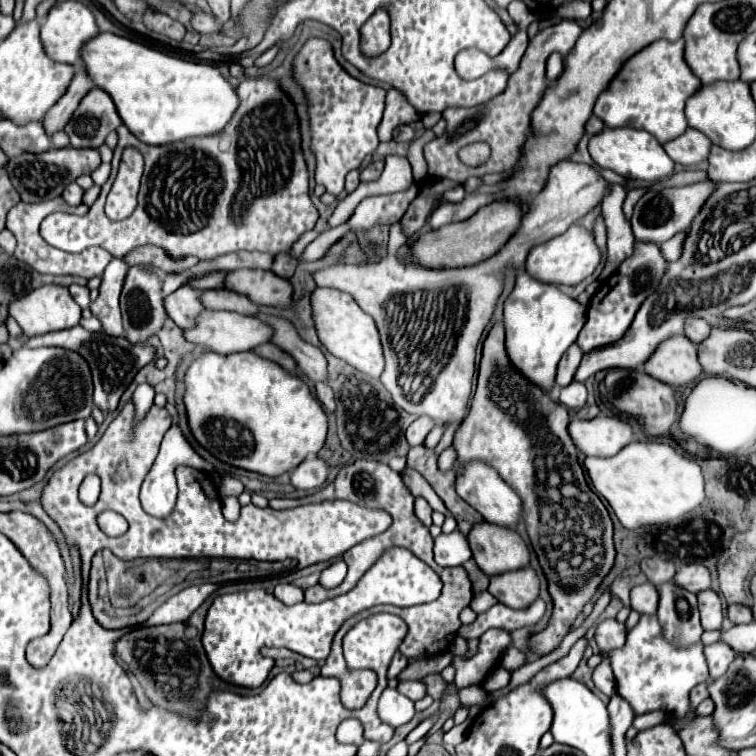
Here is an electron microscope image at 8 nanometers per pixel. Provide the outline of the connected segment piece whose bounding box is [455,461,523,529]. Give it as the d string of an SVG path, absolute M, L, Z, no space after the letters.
M471 461L461 473L461 477L455 481L455 487L457 487L457 495L463 501L467 501L473 509L477 509L489 523L513 529L523 519L523 507L519 495L515 495L513 487L509 487L493 467L481 461Z

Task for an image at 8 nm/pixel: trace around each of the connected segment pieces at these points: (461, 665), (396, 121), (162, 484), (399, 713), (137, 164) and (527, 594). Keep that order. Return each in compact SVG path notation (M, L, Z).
M487 631L479 639L477 653L469 657L467 661L462 661L458 656L453 656L451 664L454 665L456 672L454 683L463 689L469 685L481 685L499 665L503 653L509 649L511 643L511 633L507 631Z
M389 89L387 91L387 101L385 101L385 107L383 118L377 128L379 140L381 142L391 141L393 139L393 131L395 127L399 125L407 125L411 123L413 119L419 121L423 115L405 101L405 97L395 91L395 89Z
M171 425L169 431L165 433L163 437L163 443L161 443L161 449L159 449L159 455L149 471L149 475L145 477L143 481L143 493L141 493L141 505L143 509L153 515L153 517L167 517L171 511L173 511L173 505L175 505L175 497L177 497L177 485L175 485L175 467L179 465L189 465L193 469L201 469L201 471L213 471L213 465L207 463L205 459L201 459L193 447L185 441L181 429L177 425Z
M387 687L379 699L379 717L391 727L399 727L413 717L413 703L395 687Z
M127 147L123 151L123 159L119 165L117 179L109 191L105 213L109 219L119 221L133 213L137 207L137 193L139 193L139 181L143 175L143 157L133 147Z
M531 567L497 575L491 577L489 593L511 609L527 609L535 599L539 599L539 577Z

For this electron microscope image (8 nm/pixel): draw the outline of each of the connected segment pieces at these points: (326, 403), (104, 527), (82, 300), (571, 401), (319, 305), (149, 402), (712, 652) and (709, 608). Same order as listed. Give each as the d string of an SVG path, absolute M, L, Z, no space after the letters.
M317 383L315 385L315 391L317 391L317 399L321 401L323 409L329 411L329 413L333 413L335 411L335 397L333 397L331 387L327 383Z
M103 511L97 517L97 523L101 531L105 531L107 535L123 535L127 531L127 521L121 515L117 515L115 511Z
M71 285L71 287L69 287L69 293L71 293L71 297L75 299L75 303L77 303L81 309L87 309L87 307L89 307L89 287Z
M573 381L571 385L563 387L561 389L561 395L559 395L559 403L565 405L567 409L573 409L577 411L582 407L585 407L587 401L587 389L583 383L579 381Z
M317 287L313 291L311 305L313 305L313 319L315 319L319 339L327 347L327 351L347 361L357 371L363 371L365 375L379 379L381 371L385 369L385 359L383 359L381 341L379 341L379 331L373 317L367 315L349 293L341 293L339 289Z
M143 383L135 389L133 393L133 405L135 405L135 421L141 421L145 419L145 415L149 413L149 409L153 407L153 397L155 397L155 391L151 385Z
M717 641L705 647L705 659L709 663L711 679L719 679L719 675L725 675L725 669L729 669L729 663L733 663L735 651L729 649L723 641Z
M705 589L697 593L699 597L699 611L701 611L701 625L705 631L721 629L723 623L723 607L721 597L713 589Z

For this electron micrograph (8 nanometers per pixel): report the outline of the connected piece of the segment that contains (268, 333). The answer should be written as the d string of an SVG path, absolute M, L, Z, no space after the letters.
M203 311L197 317L197 327L183 331L185 339L191 343L201 345L203 349L229 355L229 353L239 353L239 351L251 351L253 347L259 347L261 343L269 343L273 337L273 327L267 325L265 321L257 317L247 317L239 313L229 313L229 311Z

